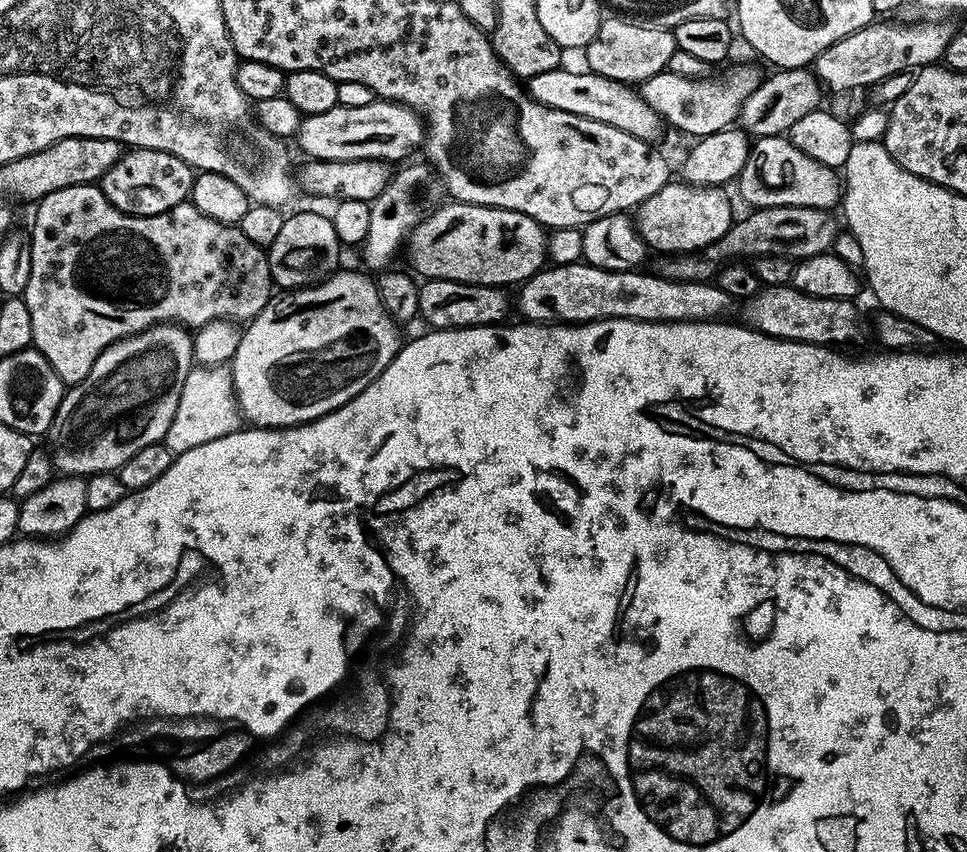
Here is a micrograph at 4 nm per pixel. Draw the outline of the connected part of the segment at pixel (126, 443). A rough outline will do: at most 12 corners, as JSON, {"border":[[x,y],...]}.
{"border":[[152,325],[102,354],[56,415],[54,468],[116,472],[163,441],[192,336]]}

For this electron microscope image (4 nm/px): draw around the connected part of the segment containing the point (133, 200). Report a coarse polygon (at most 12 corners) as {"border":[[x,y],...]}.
{"border":[[137,148],[98,187],[120,212],[153,216],[191,197],[192,165]]}

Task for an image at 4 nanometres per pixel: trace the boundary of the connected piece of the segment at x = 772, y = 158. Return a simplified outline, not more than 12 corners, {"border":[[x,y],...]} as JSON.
{"border":[[761,136],[738,177],[753,209],[832,210],[837,169]]}

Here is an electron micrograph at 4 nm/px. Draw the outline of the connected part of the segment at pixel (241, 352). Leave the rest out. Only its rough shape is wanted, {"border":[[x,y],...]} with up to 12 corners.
{"border":[[375,279],[268,303],[230,361],[258,428],[342,407],[398,355]]}

